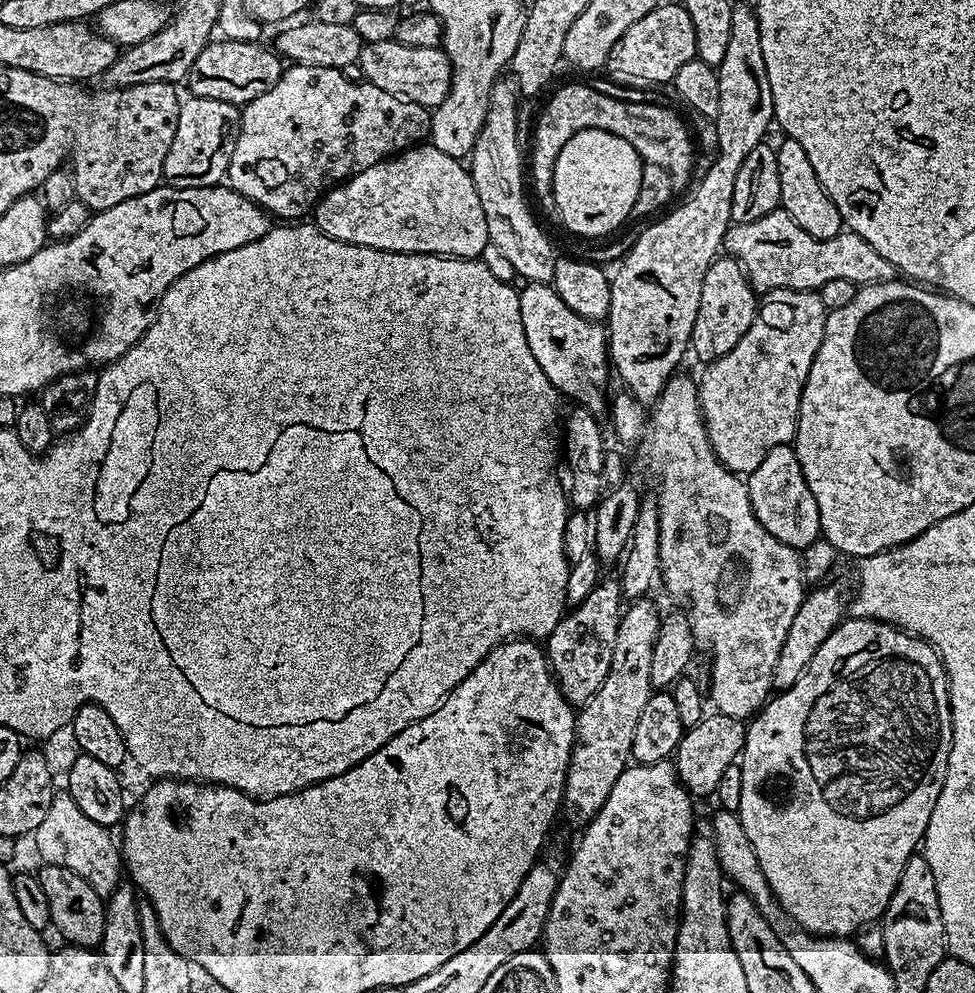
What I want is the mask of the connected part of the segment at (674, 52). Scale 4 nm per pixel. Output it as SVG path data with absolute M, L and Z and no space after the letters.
M661 3L646 18L638 18L630 30L613 46L608 55L607 71L613 77L623 78L628 82L643 82L648 86L667 85L686 66L686 62L697 59L694 26L690 14L686 14L683 3Z

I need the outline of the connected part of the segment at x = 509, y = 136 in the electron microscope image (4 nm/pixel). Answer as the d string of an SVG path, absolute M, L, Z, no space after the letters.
M498 82L492 88L492 100L488 104L488 113L484 119L482 130L476 139L476 145L472 147L470 157L470 173L473 184L477 188L478 198L481 199L482 210L485 211L486 226L488 227L491 247L497 248L508 259L508 264L521 276L521 281L533 284L551 284L554 278L554 266L558 259L558 252L552 249L546 233L540 229L532 208L528 205L528 196L524 193L526 188L526 160L522 155L522 149L516 141L518 120L516 120L516 98L518 92L511 83Z

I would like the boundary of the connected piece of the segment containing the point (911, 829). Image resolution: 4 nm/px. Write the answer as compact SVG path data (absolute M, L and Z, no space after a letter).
M845 619L835 632L828 635L826 642L818 646L818 654L814 654L802 678L798 678L794 686L773 695L751 717L744 733L744 750L738 761L742 774L739 820L748 844L753 847L763 883L768 883L765 884L767 891L774 893L780 908L795 927L817 938L848 938L883 917L906 862L921 847L930 814L934 814L938 794L942 794L946 782L951 749L952 708L948 704L948 675L940 655L919 636L893 628L882 620Z

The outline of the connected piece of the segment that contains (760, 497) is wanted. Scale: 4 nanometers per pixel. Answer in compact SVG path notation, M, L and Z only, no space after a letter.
M779 444L770 450L770 454L762 458L762 466L747 473L746 483L758 522L762 522L762 526L766 526L766 530L774 534L778 542L797 550L806 550L821 539L818 502L814 502L814 494L810 494L810 486L806 486L795 447Z

